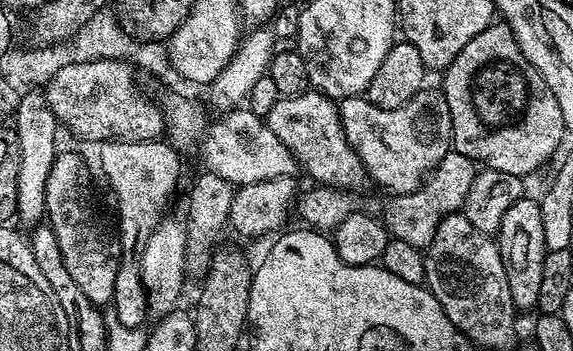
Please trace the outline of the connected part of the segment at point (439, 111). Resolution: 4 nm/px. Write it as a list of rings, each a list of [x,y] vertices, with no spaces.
[[[431,86],[425,87],[410,102],[398,106],[394,110],[386,110],[374,106],[363,95],[345,96],[338,104],[340,110],[340,121],[342,130],[350,142],[350,146],[358,154],[362,162],[367,177],[381,184],[384,188],[389,188],[388,192],[404,193],[412,192],[421,187],[422,178],[426,177],[432,169],[439,166],[442,158],[448,152],[453,151],[452,146],[452,119],[448,110],[448,104],[444,100],[443,91],[436,92]]]

